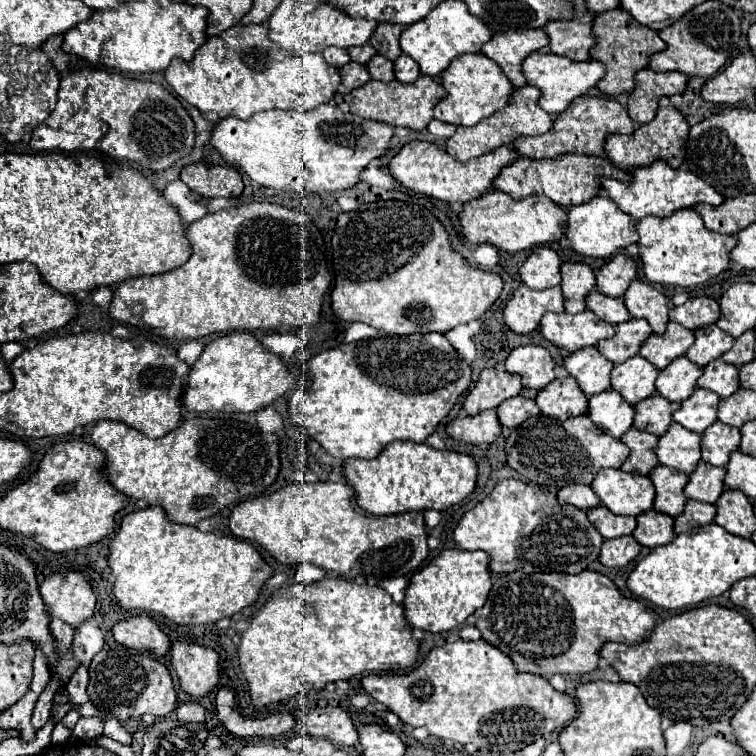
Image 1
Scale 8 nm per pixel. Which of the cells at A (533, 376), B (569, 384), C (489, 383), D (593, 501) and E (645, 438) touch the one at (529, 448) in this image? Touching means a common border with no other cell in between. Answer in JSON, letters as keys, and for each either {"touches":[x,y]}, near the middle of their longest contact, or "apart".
{"A":"apart","B":{"touches":[565,419]},"C":"apart","D":{"touches":[573,483]},"E":{"touches":[628,449]}}

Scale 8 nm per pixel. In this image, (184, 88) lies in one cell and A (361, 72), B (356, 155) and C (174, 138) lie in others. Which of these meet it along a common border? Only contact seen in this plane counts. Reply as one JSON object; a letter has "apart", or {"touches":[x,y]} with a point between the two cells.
{"A":{"touches":[340,77]},"B":{"touches":[278,109]},"C":{"touches":[175,94]}}

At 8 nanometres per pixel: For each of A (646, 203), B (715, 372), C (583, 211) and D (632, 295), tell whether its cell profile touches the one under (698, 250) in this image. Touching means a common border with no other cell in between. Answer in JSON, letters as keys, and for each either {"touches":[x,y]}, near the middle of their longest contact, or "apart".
{"A":{"touches":[666,216]},"B":"apart","C":{"touches":[636,232]},"D":{"touches":[651,284]}}

